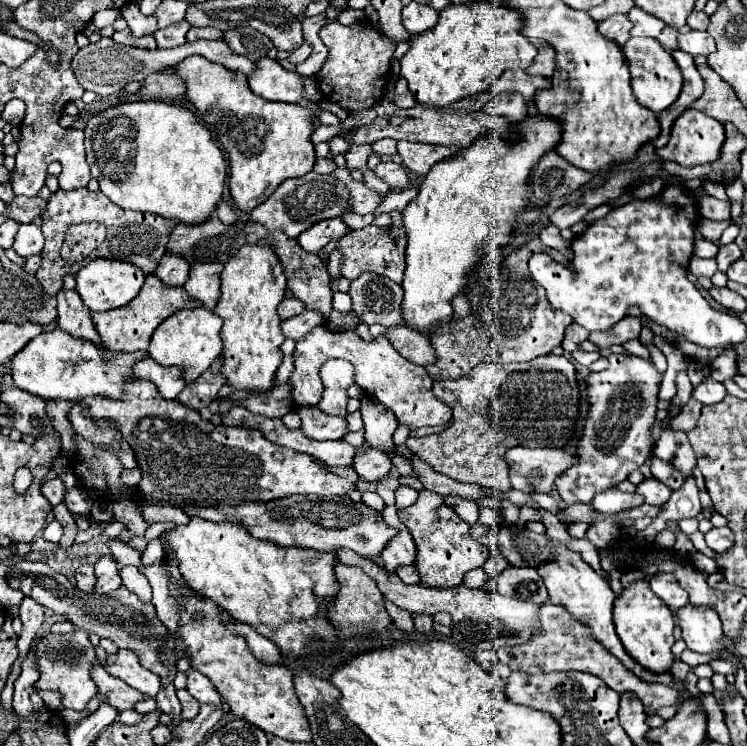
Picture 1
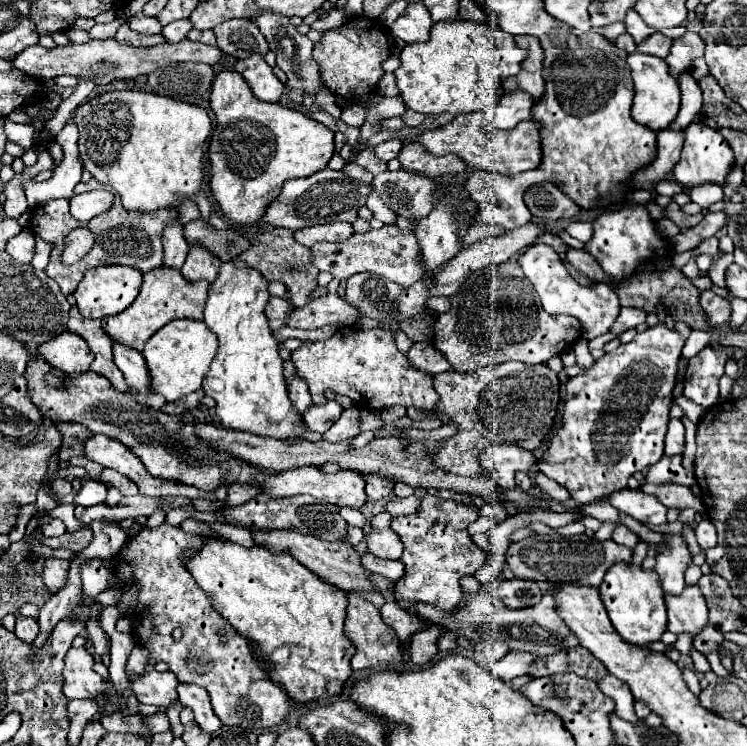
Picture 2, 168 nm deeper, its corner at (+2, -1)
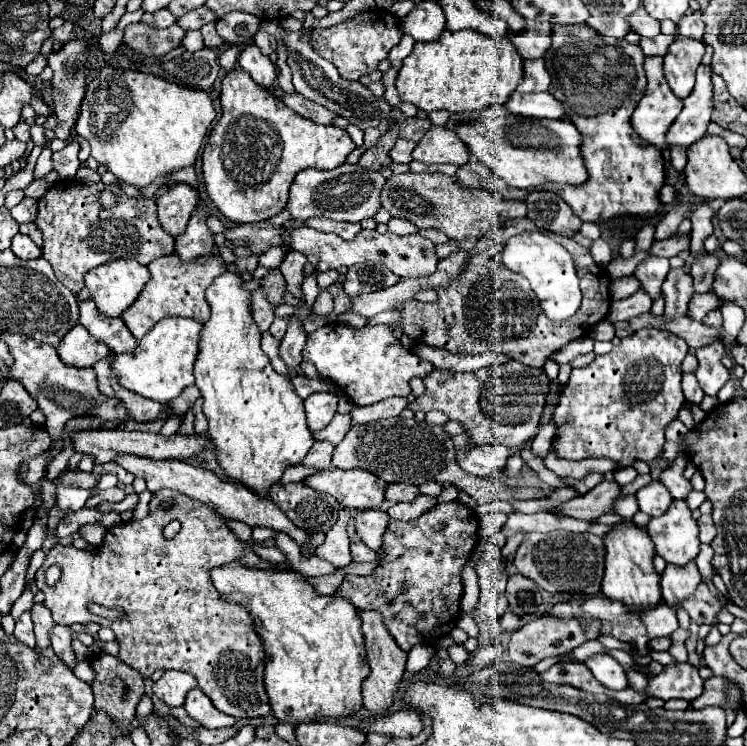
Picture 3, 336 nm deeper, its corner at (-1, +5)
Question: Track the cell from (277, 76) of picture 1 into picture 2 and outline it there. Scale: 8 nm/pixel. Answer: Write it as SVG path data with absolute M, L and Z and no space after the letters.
M251 54L245 60L239 60L235 64L235 70L247 80L249 88L253 90L253 94L263 100L263 102L279 102L285 86L277 80L277 76L273 74L273 70L267 66L267 62L263 60L261 54Z

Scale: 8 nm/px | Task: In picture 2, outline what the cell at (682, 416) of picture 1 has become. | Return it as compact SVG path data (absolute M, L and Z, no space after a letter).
M707 346L687 364L683 396L711 408L719 400L719 378L725 374L727 352Z

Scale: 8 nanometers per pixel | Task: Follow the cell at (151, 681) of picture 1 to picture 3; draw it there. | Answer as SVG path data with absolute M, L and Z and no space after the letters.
M166 670L160 680L152 684L152 692L168 706L182 706L186 692L196 686L196 678L190 672Z

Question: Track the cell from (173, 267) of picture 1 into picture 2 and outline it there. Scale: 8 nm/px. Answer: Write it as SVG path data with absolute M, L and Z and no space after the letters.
M175 218L173 222L169 222L163 230L163 248L165 248L165 266L169 268L181 268L181 264L187 258L187 250L189 244L183 238L183 224L179 222L179 218Z

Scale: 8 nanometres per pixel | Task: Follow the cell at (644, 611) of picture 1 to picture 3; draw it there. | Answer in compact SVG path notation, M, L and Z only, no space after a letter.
M624 522L614 526L614 530L604 536L604 544L606 544L606 572L602 578L604 596L622 602L628 610L634 612L656 608L662 602L662 588L660 574L652 564L656 550L648 532L634 526L632 522Z

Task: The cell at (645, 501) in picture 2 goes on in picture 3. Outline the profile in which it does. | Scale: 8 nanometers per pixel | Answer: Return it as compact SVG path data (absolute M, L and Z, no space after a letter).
M654 480L648 486L640 488L636 492L636 500L638 500L640 510L646 512L646 514L650 514L650 516L664 514L670 508L670 504L672 504L670 492L658 480Z

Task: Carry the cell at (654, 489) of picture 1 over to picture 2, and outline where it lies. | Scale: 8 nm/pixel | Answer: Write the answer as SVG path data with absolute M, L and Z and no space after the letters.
M675 482L665 484L643 484L643 492L657 496L667 508L695 509L698 513L705 513L705 505L700 497L693 496L691 488Z

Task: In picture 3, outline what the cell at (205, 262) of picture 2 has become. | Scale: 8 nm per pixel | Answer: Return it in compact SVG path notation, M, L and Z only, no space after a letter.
M206 208L204 210L194 210L192 218L190 218L190 222L186 226L186 232L176 238L176 254L184 262L212 256L214 234L204 224L206 212L208 212Z

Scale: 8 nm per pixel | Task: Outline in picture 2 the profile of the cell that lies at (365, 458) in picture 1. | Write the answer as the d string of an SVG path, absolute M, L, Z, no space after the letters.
M367 474L367 498L369 500L383 500L393 492L393 482L389 482L387 478L381 478L377 474Z

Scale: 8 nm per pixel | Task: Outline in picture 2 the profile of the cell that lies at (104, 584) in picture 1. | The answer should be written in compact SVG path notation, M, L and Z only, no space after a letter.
M98 616L89 619L86 623L86 629L88 631L89 637L93 641L95 653L99 656L102 656L109 650L110 643L105 631L99 626L98 621Z

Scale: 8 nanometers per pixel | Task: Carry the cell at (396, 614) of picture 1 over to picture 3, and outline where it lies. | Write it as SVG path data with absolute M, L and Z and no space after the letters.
M336 570L336 572L332 572L332 574L312 578L312 584L314 584L314 588L316 588L318 594L334 594L336 588L340 588L340 584L342 584L344 574L346 574L346 572Z

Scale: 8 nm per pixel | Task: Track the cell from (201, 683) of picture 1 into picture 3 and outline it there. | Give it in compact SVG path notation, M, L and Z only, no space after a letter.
M192 688L186 694L186 702L184 702L184 710L196 720L200 722L204 728L226 728L226 726L234 726L234 718L228 714L218 712L210 698L200 690L200 688Z

